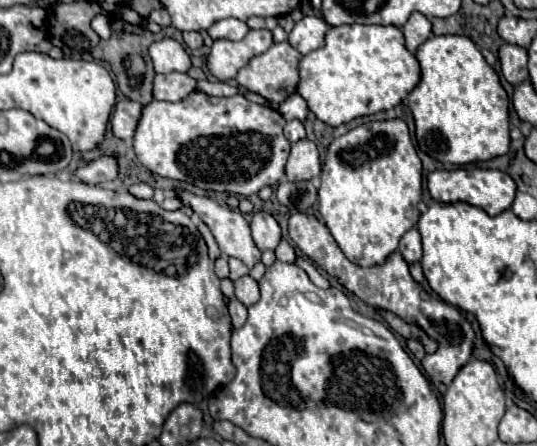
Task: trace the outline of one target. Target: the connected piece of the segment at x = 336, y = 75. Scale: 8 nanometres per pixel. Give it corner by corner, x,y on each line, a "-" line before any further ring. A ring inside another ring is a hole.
341,25
331,27
325,45
301,59
297,93
309,103
311,113
331,127
355,117
373,115
399,105
419,83
421,69
395,25

